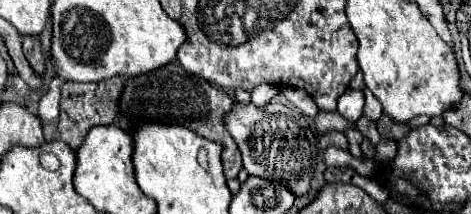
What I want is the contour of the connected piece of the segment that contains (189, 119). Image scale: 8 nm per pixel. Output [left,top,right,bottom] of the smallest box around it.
[118,61,242,179]

